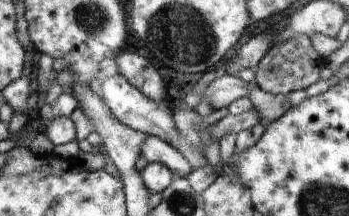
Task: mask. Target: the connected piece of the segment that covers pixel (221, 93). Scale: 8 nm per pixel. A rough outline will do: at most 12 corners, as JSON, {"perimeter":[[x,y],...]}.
{"perimeter":[[230,73],[216,78],[205,91],[214,109],[249,98],[248,83]]}

